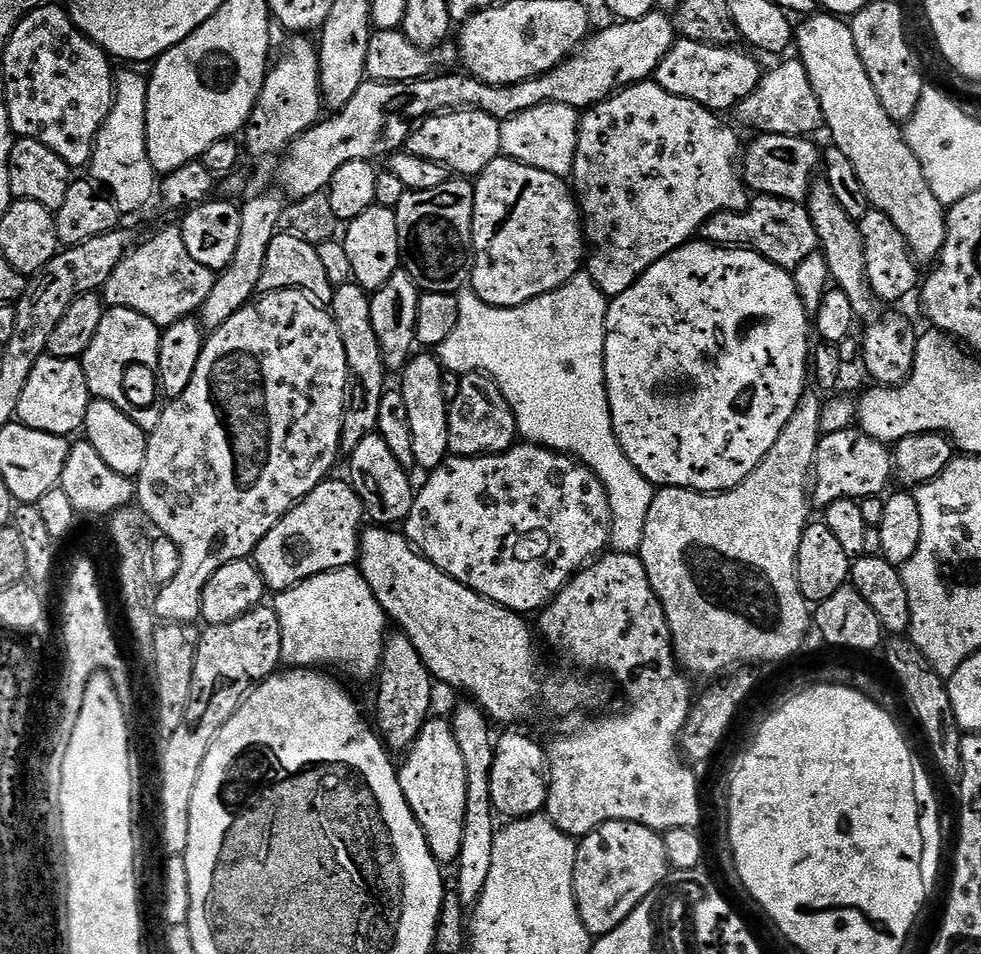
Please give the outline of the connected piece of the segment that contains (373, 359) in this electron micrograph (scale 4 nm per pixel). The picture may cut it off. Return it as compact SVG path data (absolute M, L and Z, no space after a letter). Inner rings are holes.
M355 282L339 285L333 291L330 301L330 311L338 326L342 346L346 350L350 377L348 407L344 409L344 421L340 435L340 450L344 454L358 450L358 445L365 438L374 435L378 426L378 406L382 406L382 398L386 391L386 385L384 385L386 369L382 358L382 346L378 342L378 334L374 334L374 322L370 318L371 305L369 293Z

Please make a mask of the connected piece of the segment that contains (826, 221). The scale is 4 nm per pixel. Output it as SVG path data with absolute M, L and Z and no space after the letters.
M823 178L813 179L806 207L814 222L819 251L823 252L832 275L831 283L840 288L846 294L846 298L850 298L850 306L854 306L857 318L864 322L871 321L877 315L878 301L876 295L872 293L872 287L868 285L864 239L860 234L859 223L848 217L842 206L838 206L834 190L830 190L827 180Z

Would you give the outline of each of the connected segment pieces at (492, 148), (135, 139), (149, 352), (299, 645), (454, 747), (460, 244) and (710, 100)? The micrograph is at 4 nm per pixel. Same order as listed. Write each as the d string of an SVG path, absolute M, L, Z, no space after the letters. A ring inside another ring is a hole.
M445 110L419 121L406 148L418 158L443 164L461 177L475 178L501 155L500 125L501 121L479 110Z
M117 71L114 76L116 94L112 109L102 126L92 151L90 176L112 197L112 203L121 214L144 208L158 192L158 173L148 157L148 131L146 130L146 102L148 80L136 72Z
M108 308L98 326L98 334L94 334L94 342L90 342L90 346L85 350L82 357L89 393L95 399L105 400L114 406L118 406L118 410L122 410L122 414L126 414L137 426L149 434L158 426L161 413L158 404L156 408L161 333L161 325L134 310Z
M359 567L323 572L314 578L304 580L290 590L279 593L275 600L276 617L282 630L280 658L289 669L311 669L313 666L324 666L320 664L337 664L340 668L349 668L356 676L375 677L379 673L386 639L386 631L384 632L386 617Z
M429 719L428 723L424 725L414 746L409 748L403 757L404 765L402 763L399 765L398 775L402 794L414 814L414 818L420 823L420 828L424 832L424 837L434 858L441 866L448 866L448 864L452 866L459 861L462 850L462 834L466 822L467 770L462 750L459 749L458 742L455 740L453 725L447 719L446 721L436 719Z
M450 178L434 190L405 191L402 202L398 202L394 211L398 222L400 262L403 271L408 272L416 287L424 292L459 293L469 283L472 275L473 185L464 178Z
M687 38L677 39L654 73L655 83L662 85L670 94L693 100L713 110L735 109L740 101L747 100L759 88L761 79L759 62L739 52L736 46L721 46Z

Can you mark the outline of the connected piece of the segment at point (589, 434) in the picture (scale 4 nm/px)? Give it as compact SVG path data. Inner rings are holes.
M577 274L560 288L542 294L538 298L534 298L530 302L526 302L517 308L495 308L486 302L482 302L482 298L478 298L475 292L471 290L461 291L459 298L458 326L454 326L454 334L450 334L450 338L446 338L446 342L442 342L438 349L438 359L444 371L458 372L461 374L479 372L491 378L498 386L498 390L502 390L506 402L514 414L517 433L519 433L527 443L539 444L541 448L551 448L553 452L562 452L564 455L580 461L584 467L590 469L602 482L602 486L606 490L606 498L610 502L610 514L612 515L611 551L630 552L633 554L639 553L640 547L642 546L642 534L646 534L646 514L650 514L650 506L654 502L657 489L636 469L634 462L630 462L630 458L624 453L622 446L618 442L616 431L612 425L610 402L608 401L608 387L604 381L604 327L606 326L606 318L608 317L609 297L601 292L591 276L587 274Z

